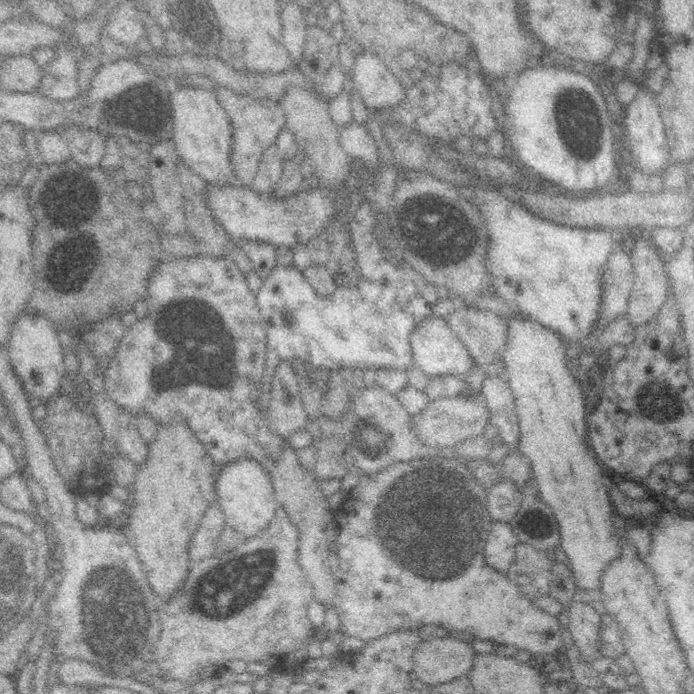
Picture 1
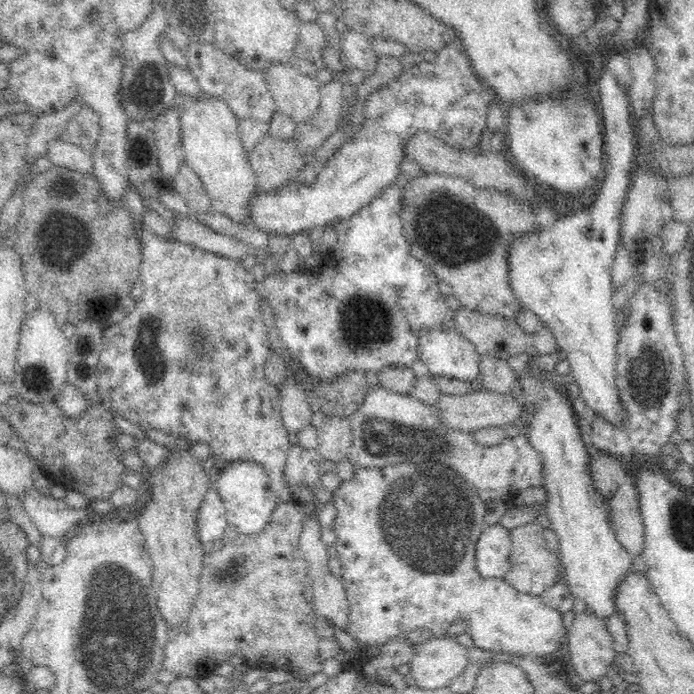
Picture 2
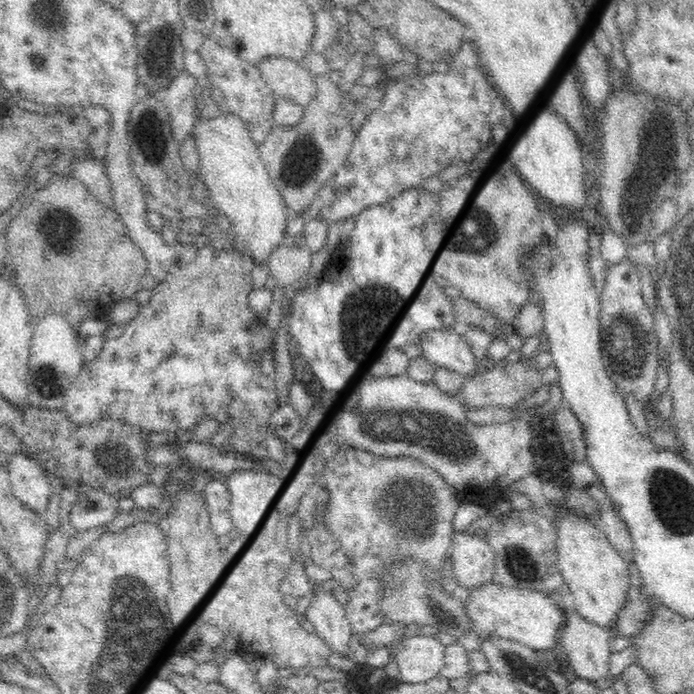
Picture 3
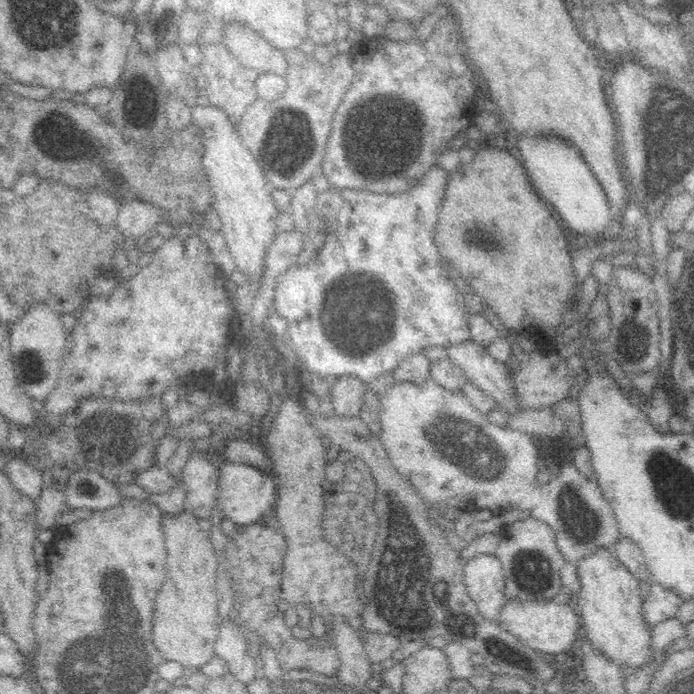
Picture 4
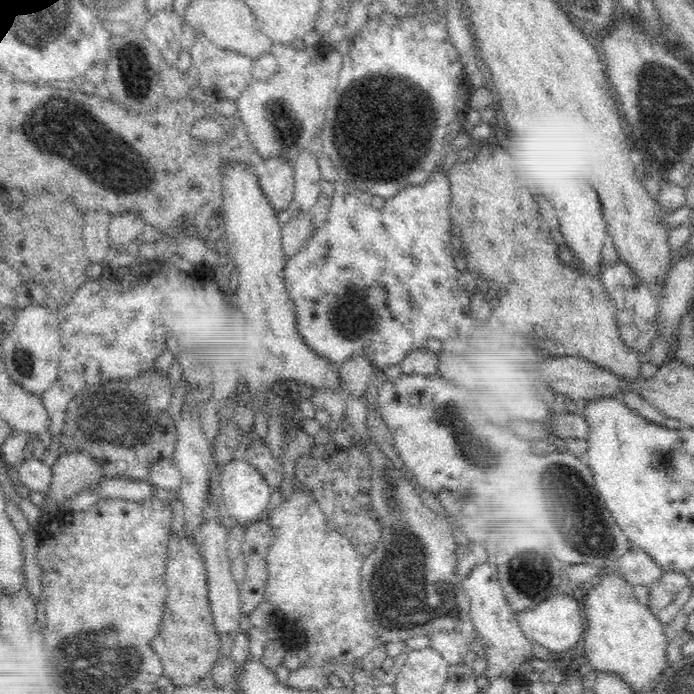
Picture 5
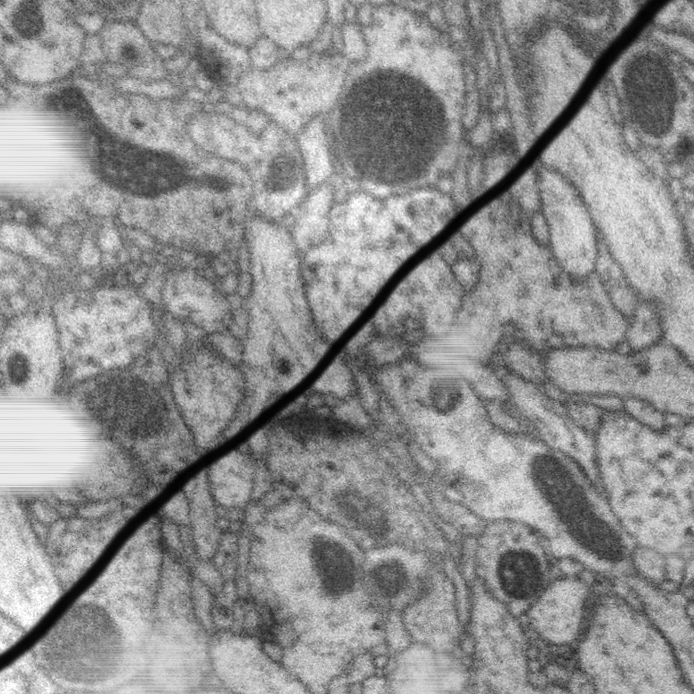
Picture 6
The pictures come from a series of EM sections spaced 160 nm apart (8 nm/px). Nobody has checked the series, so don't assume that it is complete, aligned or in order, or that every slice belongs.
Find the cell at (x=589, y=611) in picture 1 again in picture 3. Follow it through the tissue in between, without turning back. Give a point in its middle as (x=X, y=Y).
(x=587, y=645)

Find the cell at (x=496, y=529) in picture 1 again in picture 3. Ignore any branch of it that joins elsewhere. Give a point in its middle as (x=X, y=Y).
(x=473, y=559)

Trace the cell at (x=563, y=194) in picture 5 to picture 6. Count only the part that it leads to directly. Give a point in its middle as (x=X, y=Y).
(x=573, y=241)

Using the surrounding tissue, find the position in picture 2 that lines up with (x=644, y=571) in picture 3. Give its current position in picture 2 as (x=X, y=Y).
(x=652, y=577)

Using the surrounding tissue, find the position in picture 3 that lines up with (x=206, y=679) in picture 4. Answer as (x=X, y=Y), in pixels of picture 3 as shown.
(x=192, y=670)

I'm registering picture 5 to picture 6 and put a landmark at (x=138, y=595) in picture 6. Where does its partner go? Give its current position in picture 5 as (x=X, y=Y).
(x=148, y=605)

